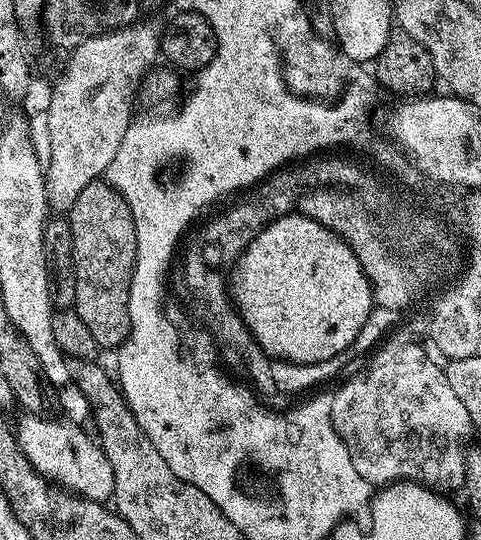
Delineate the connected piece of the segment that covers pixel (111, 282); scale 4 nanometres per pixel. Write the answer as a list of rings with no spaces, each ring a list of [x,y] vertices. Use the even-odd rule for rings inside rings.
[[[108,181],[87,184],[67,212],[73,241],[73,275],[75,300],[72,309],[87,324],[87,332],[98,347],[119,348],[129,338],[131,317],[128,316],[129,289],[136,266],[135,219],[127,200]]]

